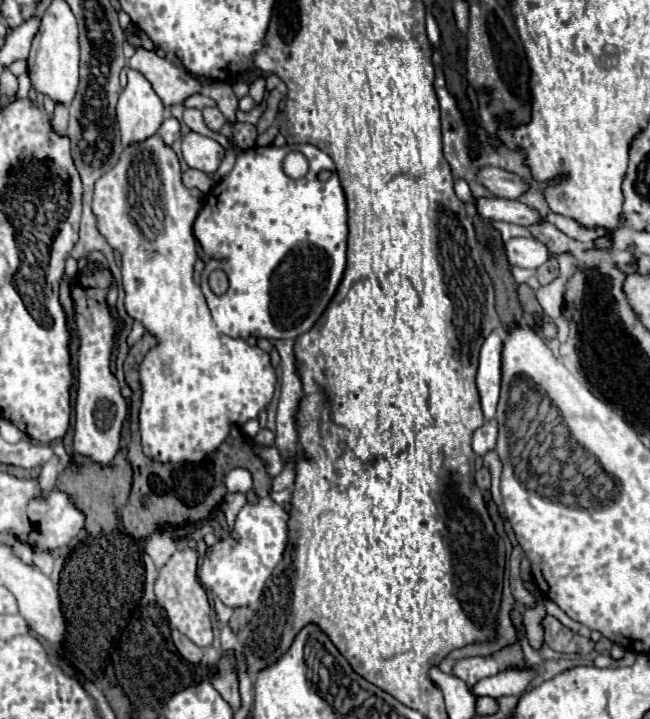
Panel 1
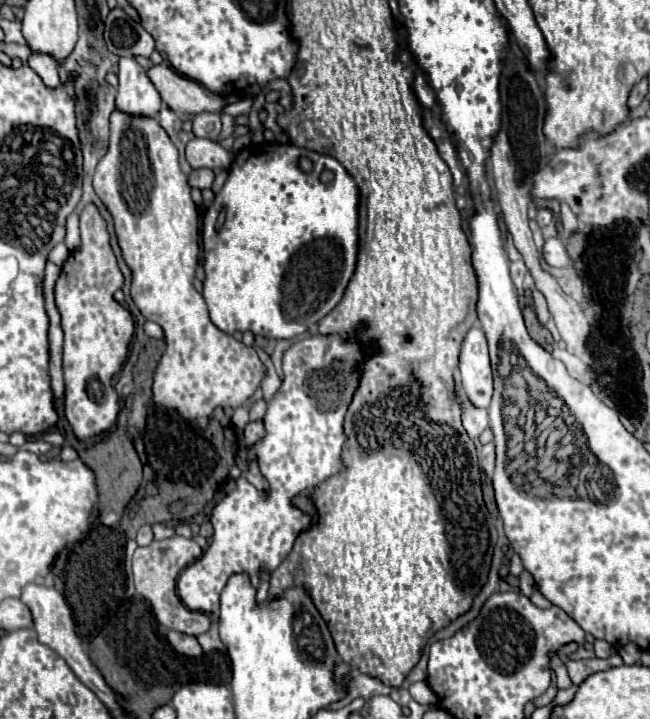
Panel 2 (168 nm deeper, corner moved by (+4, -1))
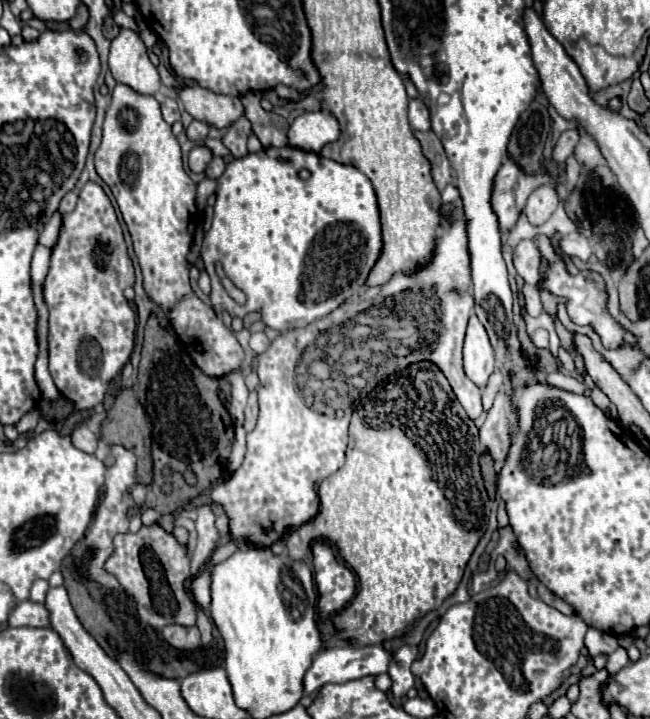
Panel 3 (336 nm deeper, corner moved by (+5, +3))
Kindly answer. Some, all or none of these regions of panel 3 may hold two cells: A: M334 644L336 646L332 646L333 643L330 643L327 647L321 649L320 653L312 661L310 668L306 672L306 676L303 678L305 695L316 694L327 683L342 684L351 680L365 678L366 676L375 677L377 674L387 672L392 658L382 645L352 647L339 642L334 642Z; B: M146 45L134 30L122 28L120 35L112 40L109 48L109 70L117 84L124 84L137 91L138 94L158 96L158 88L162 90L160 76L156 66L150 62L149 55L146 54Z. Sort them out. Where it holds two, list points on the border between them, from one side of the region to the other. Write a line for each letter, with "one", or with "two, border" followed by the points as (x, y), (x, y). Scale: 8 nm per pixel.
A: one
B: one

